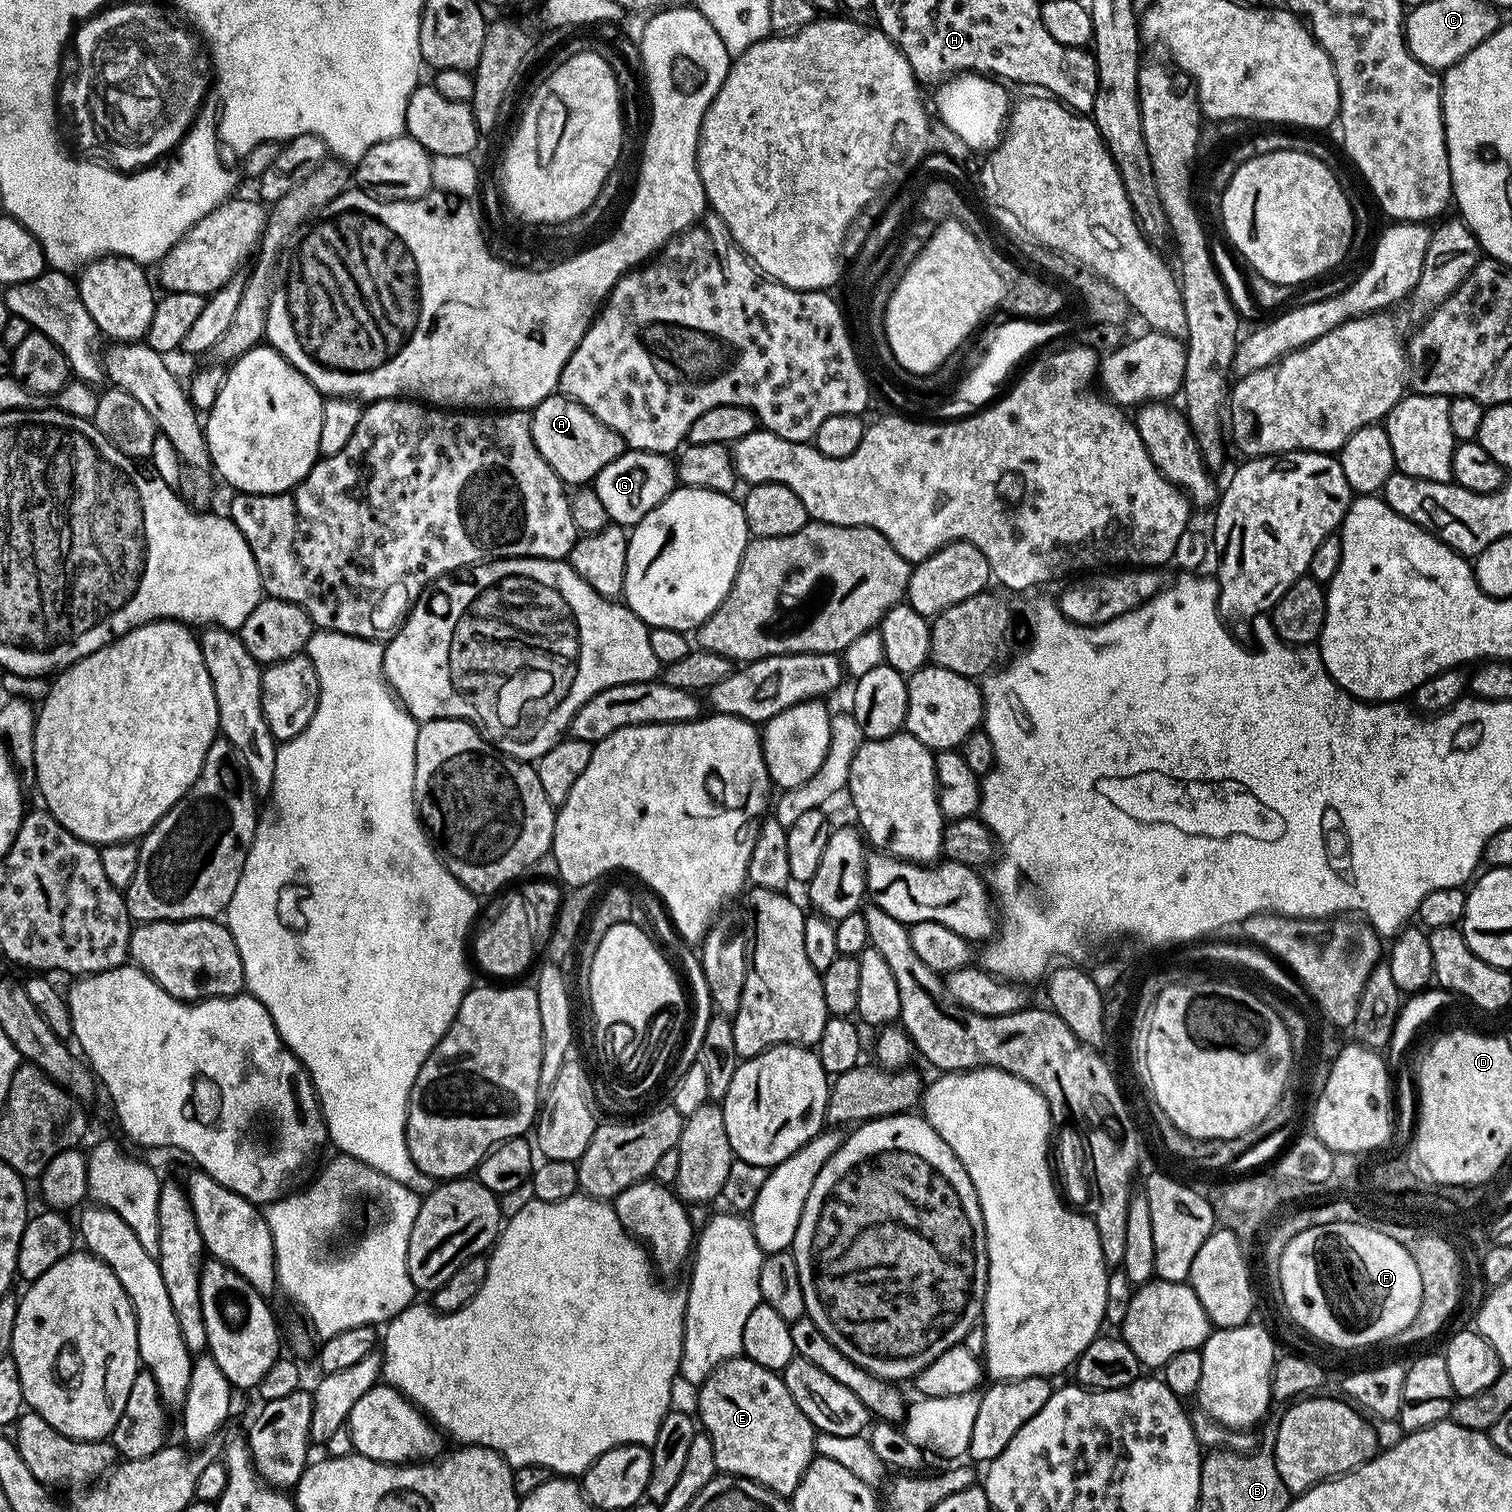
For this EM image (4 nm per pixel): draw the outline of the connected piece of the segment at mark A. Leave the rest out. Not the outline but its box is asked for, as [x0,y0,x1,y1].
[531,394,626,486]

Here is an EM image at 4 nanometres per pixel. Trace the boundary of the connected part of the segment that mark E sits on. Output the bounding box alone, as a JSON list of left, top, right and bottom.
[695,1354,818,1498]

